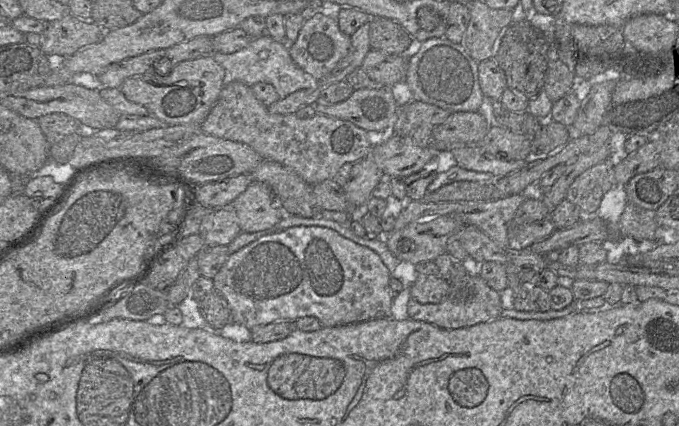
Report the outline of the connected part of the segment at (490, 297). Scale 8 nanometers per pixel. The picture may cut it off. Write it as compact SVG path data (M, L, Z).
M470 265L469 273L459 280L453 280L448 296L440 303L421 304L411 298L407 306L408 317L443 329L463 328L498 318L503 310L500 294L476 274L477 267L478 265Z

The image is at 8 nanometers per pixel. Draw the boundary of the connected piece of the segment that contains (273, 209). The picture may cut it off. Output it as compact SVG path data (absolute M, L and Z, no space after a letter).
M254 181L230 205L241 232L259 232L275 226L285 215L272 190Z

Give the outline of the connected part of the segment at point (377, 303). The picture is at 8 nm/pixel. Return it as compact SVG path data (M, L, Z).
M297 226L280 232L264 235L238 251L231 253L219 272L213 278L214 289L228 302L232 311L233 323L241 324L249 330L258 326L264 326L277 321L296 321L302 317L317 318L322 327L334 327L346 324L355 324L377 318L389 318L391 316L391 295L389 280L391 273L383 263L380 256L368 247L356 244L344 238L336 231L320 226Z

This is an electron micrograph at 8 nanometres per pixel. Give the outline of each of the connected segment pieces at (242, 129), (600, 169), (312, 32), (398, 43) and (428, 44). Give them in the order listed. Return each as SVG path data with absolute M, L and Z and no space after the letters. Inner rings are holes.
M234 81L223 86L219 97L200 125L201 131L221 139L239 142L254 149L263 160L272 160L292 169L307 184L314 186L333 180L345 163L355 163L370 153L368 133L353 123L316 113L312 118L299 119L295 114L272 114L253 94L251 87Z
M603 161L578 175L568 188L565 199L577 205L585 214L596 214L603 196L613 185L613 167L608 161Z
M323 8L307 13L296 41L288 44L289 54L293 62L316 80L330 73L347 55L349 47L350 36L339 29L332 11Z
M371 18L370 47L387 54L402 54L412 42L412 37L395 21Z
M444 37L430 38L420 43L418 50L407 60L404 81L413 94L413 100L436 105L451 112L479 111L484 100L478 80L478 61L461 44Z

